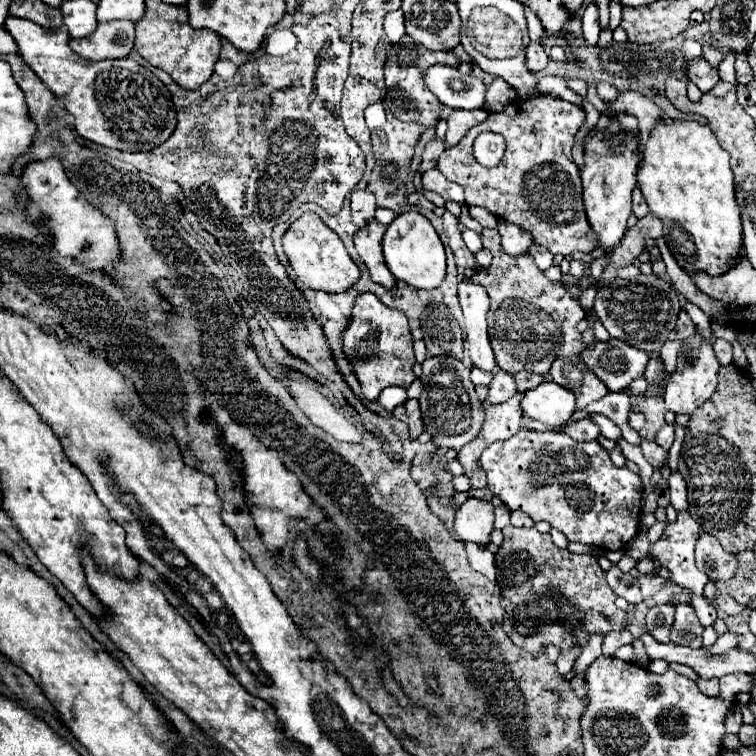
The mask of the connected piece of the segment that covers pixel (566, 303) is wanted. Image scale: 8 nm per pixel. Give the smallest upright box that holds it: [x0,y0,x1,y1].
[470,229,584,375]

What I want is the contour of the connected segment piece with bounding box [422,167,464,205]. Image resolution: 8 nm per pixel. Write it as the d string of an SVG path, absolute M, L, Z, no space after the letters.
M436 167L430 169L430 171L426 171L422 175L422 187L428 189L428 191L434 191L438 195L442 195L446 201L452 199L452 201L456 201L460 205L464 203L464 189L458 183L448 181Z

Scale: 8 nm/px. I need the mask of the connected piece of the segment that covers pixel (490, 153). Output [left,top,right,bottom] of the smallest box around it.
[474,133,504,163]

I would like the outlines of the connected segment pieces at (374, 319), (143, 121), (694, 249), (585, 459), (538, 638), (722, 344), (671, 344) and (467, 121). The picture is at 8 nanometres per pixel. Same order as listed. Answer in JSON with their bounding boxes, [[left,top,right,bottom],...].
[[344,293,414,401],[4,17,176,151],[638,121,742,277],[480,429,642,551],[496,525,626,651],[714,339,732,365],[662,341,680,373],[446,109,488,147]]

